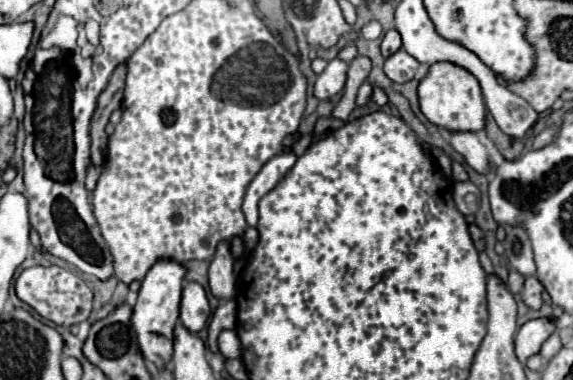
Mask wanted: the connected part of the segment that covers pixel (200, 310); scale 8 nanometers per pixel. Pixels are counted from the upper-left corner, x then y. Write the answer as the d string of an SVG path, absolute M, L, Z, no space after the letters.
M187 283L183 287L183 299L181 299L181 313L179 319L191 333L199 333L209 319L209 301L205 295L205 289L199 283Z

